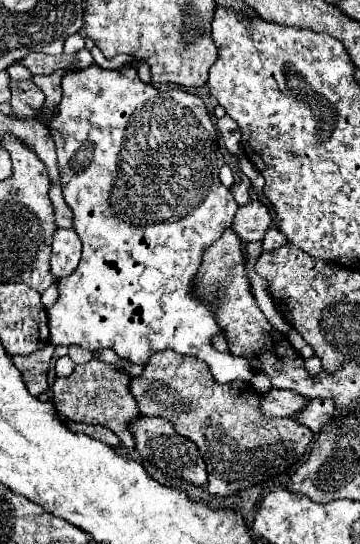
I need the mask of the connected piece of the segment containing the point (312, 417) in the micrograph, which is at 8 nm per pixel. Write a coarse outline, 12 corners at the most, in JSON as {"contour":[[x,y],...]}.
{"contour":[[313,399],[295,419],[313,433],[333,419],[333,399]]}

